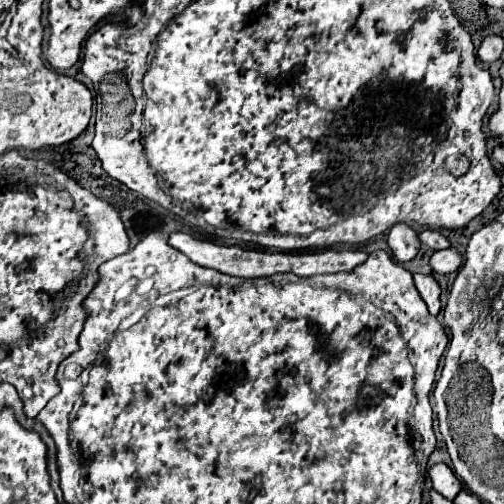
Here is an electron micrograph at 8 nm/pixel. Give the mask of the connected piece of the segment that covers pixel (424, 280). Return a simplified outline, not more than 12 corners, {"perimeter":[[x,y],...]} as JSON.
{"perimeter":[[416,273],[420,297],[432,311],[440,311],[440,285],[432,275]]}

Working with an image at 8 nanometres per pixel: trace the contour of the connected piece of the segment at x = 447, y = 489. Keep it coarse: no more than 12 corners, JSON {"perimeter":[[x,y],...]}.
{"perimeter":[[444,463],[434,465],[430,479],[446,499],[462,491],[462,481]]}

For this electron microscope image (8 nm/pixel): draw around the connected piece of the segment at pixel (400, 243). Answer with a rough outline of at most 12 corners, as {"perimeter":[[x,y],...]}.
{"perimeter":[[398,223],[388,245],[394,257],[412,261],[420,249],[418,233]]}

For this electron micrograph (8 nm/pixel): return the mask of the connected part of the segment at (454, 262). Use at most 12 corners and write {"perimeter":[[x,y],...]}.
{"perimeter":[[454,247],[436,251],[430,259],[434,273],[454,273],[462,253]]}

